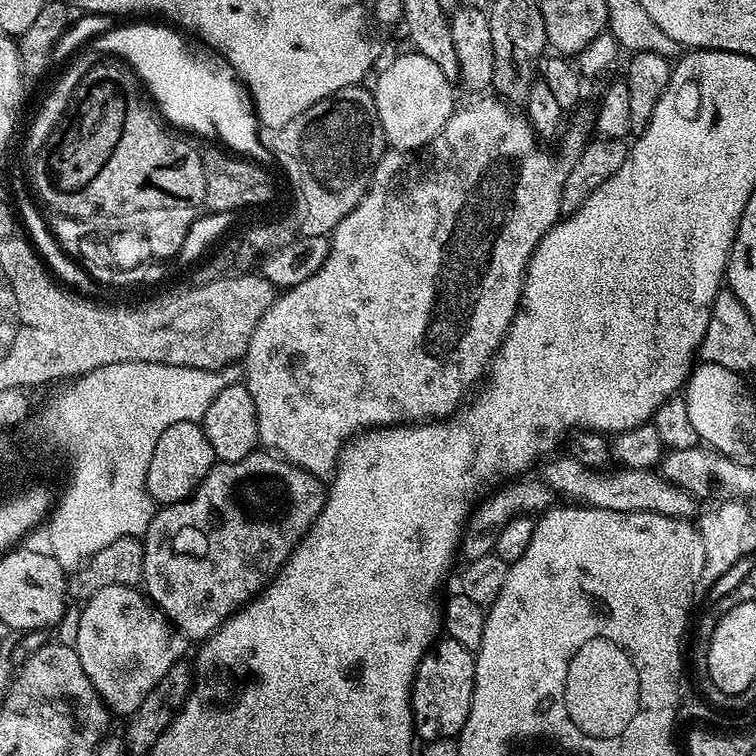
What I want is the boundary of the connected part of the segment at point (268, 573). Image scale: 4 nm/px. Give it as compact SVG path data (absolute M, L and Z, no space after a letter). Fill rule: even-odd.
M257 450L256 470L250 470L250 500L195 500L193 496L189 496L188 499L180 500L176 504L163 505L153 515L150 526L142 537L144 541L144 557L142 558L143 591L148 599L171 620L172 625L189 641L197 640L196 642L203 642L209 639L212 633L220 631L220 627L228 623L229 616L235 616L239 608L243 608L248 601L254 599L274 577L281 575L280 567L290 558L293 550L300 547L301 538L307 536L310 526L315 524L318 514L324 505L325 495L326 488L322 483L321 477L310 474L306 470L302 470L290 463L290 461L284 460L267 450ZM280 490L290 490L292 492L292 500L260 500L260 498L268 496L268 494L280 492Z

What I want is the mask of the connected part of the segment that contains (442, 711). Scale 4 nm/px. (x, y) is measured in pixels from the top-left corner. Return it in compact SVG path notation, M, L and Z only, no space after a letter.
M447 638L437 639L416 667L412 683L412 722L421 741L451 740L459 737L466 718L470 714L474 682L476 681L476 658L473 649Z

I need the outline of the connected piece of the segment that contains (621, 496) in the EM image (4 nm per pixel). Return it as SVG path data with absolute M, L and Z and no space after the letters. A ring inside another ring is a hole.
M571 454L553 455L543 461L543 480L552 487L557 497L569 496L569 501L579 502L589 508L618 510L619 512L649 512L666 518L687 520L697 515L697 497L670 483L659 471L651 468L613 467L611 470L582 466Z

